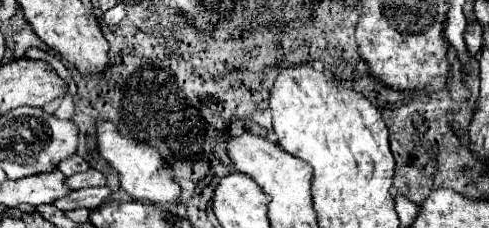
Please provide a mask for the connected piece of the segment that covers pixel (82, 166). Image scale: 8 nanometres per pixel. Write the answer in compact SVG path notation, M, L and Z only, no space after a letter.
M77 154L65 158L65 160L61 160L61 162L57 164L57 170L61 170L65 176L73 176L73 174L77 174L77 172L87 172L89 168L91 168L91 166L89 166L81 156L77 156Z

